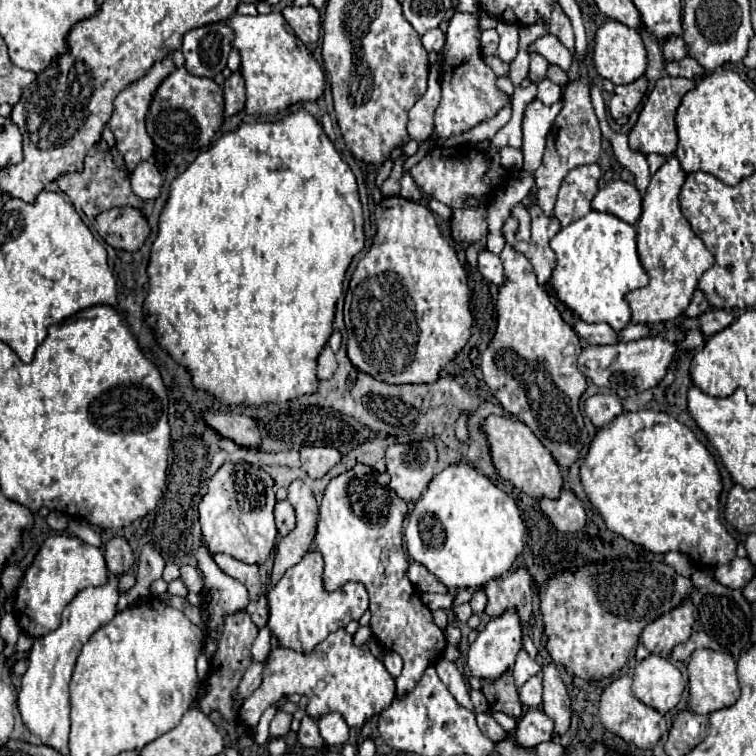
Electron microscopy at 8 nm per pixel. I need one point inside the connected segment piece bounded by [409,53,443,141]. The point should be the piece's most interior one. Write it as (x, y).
(421, 115)

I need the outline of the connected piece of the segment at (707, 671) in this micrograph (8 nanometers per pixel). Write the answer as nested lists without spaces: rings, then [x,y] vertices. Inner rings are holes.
[[[697,649],[687,665],[689,671],[689,707],[699,715],[709,715],[717,709],[731,707],[739,699],[736,660],[725,651]]]

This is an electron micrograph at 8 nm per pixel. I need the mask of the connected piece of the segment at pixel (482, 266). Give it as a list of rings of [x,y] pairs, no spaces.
[[[481,251],[479,253],[479,273],[489,279],[491,283],[495,283],[497,287],[501,287],[507,277],[505,277],[505,271],[503,271],[503,265],[501,265],[501,259],[489,251]]]

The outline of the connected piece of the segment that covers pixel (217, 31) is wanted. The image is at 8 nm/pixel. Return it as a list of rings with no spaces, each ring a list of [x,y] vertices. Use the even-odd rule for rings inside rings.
[[[211,23],[199,29],[191,29],[183,37],[185,69],[195,77],[213,79],[227,65],[227,55],[231,51],[233,31],[227,23]]]

